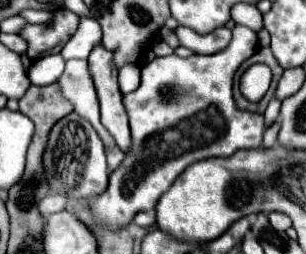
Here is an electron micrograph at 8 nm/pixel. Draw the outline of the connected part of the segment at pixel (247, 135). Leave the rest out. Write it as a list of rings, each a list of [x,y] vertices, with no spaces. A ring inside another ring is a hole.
[[[235,25],[231,43],[219,53],[193,54],[187,58],[173,53],[155,57],[141,67],[141,85],[123,97],[131,127],[131,149],[125,153],[121,165],[111,171],[107,191],[89,205],[97,225],[119,231],[139,211],[153,211],[159,197],[187,165],[211,157],[229,157],[235,151],[257,149],[261,145],[265,131],[263,115],[239,111],[231,95],[235,71],[255,51],[257,33]]]

